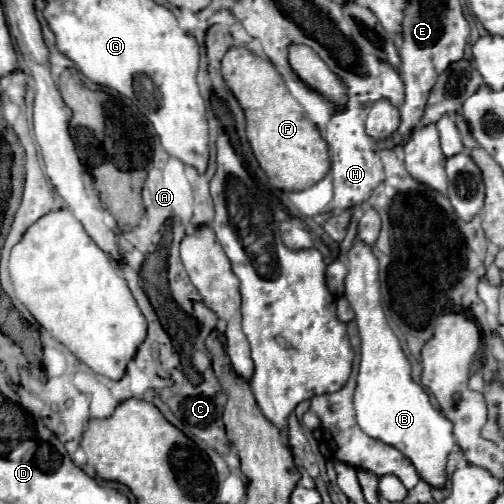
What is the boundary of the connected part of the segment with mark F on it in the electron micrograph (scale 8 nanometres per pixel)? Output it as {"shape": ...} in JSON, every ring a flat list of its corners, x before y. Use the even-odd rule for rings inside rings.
{"shape":[[230,47,222,57,222,77,244,109,248,141,270,185,282,191,302,191,324,179,330,169,328,143,306,117,302,105,290,95,276,67,246,47]]}

